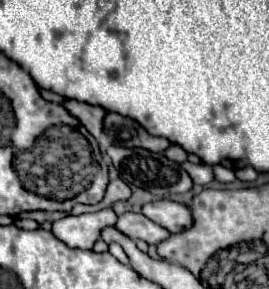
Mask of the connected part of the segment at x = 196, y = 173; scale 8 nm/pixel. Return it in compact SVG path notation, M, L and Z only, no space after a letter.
M185 162L185 166L183 166L183 168L185 168L185 170L187 170L187 174L193 178L193 182L195 182L195 184L205 186L205 184L209 184L209 182L213 182L213 180L215 180L213 168L211 168L209 164L205 164L205 162L201 162L201 164Z

